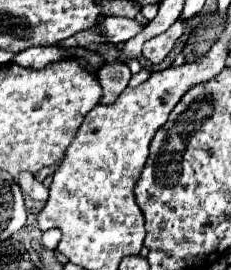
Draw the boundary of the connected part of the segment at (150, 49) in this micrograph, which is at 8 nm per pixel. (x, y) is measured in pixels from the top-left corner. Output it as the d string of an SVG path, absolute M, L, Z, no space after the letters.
M177 18L175 24L173 24L167 32L159 34L155 40L151 40L151 42L147 42L147 44L143 46L143 56L145 56L147 60L151 60L153 64L163 62L165 56L171 52L175 40L183 34L183 30L185 30L185 20L183 20L183 18Z

